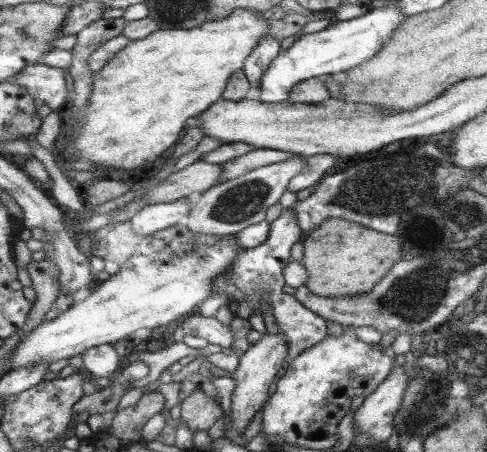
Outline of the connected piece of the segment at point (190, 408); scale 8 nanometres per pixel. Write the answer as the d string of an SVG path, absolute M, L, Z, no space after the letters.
M201 388L188 395L182 401L182 419L193 432L208 432L218 418L224 418L224 410L214 397L206 396Z

